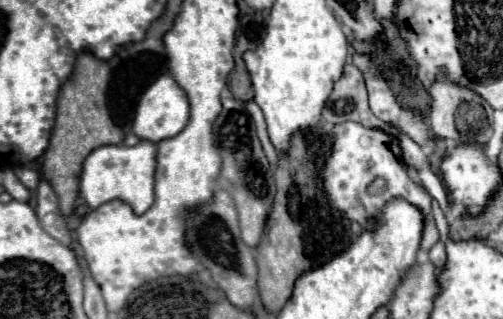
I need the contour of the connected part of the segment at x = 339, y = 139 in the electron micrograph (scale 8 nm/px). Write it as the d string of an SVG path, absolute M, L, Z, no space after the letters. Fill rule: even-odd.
M354 121L334 127L334 149L332 149L330 161L326 161L326 181L322 181L322 185L326 185L326 195L330 197L330 205L338 205L338 209L342 209L342 211L346 211L344 209L346 197L350 197L348 203L356 205L354 215L358 217L362 227L370 227L368 217L378 215L378 209L382 209L382 205L386 201L390 201L390 197L406 197L406 201L410 201L412 205L418 205L422 209L422 213L426 215L422 251L428 251L438 241L438 231L436 231L436 225L434 225L432 213L430 213L432 197L422 187L414 185L410 181L410 177L406 175L402 161L400 161L400 145L394 135L388 135L380 129L366 129ZM374 179L386 181L386 189L380 195L370 195L366 191Z

